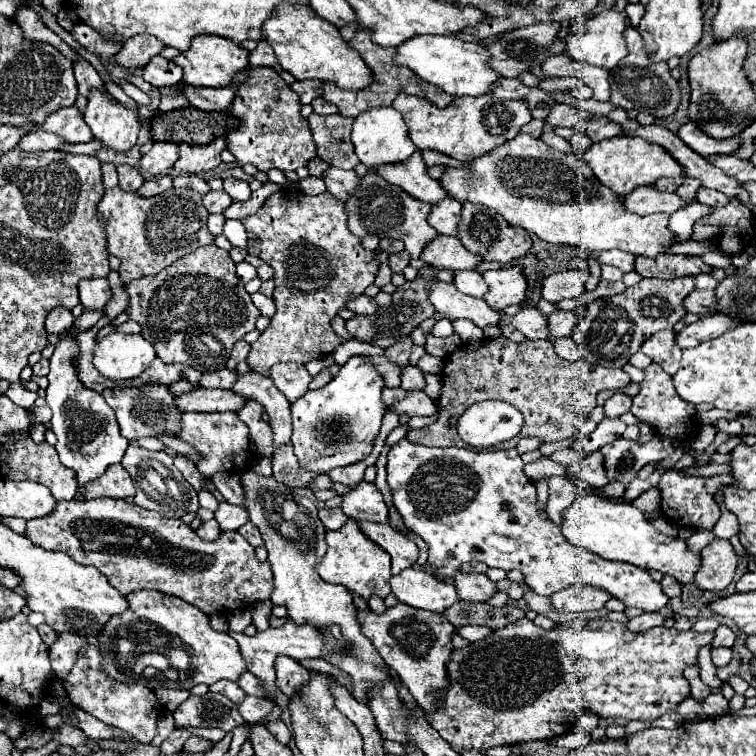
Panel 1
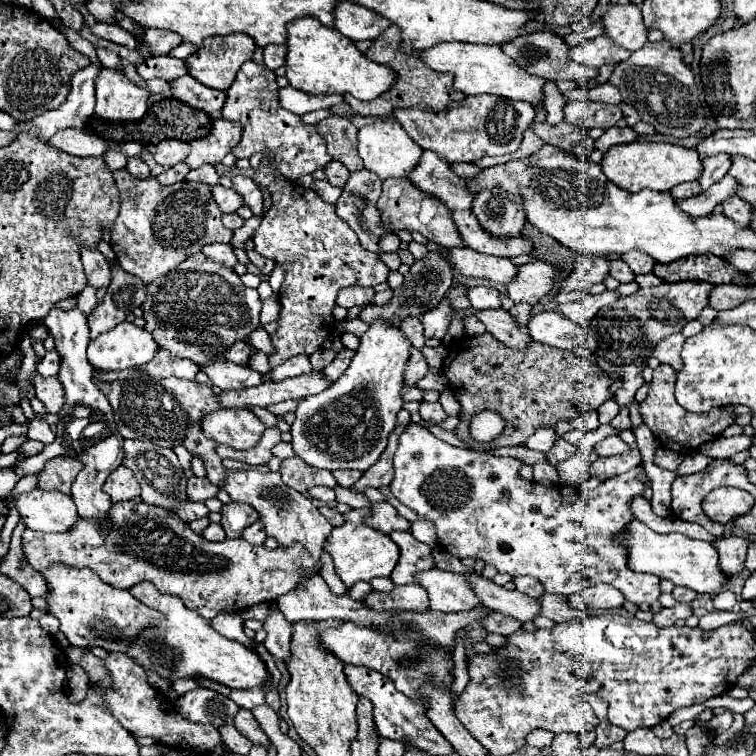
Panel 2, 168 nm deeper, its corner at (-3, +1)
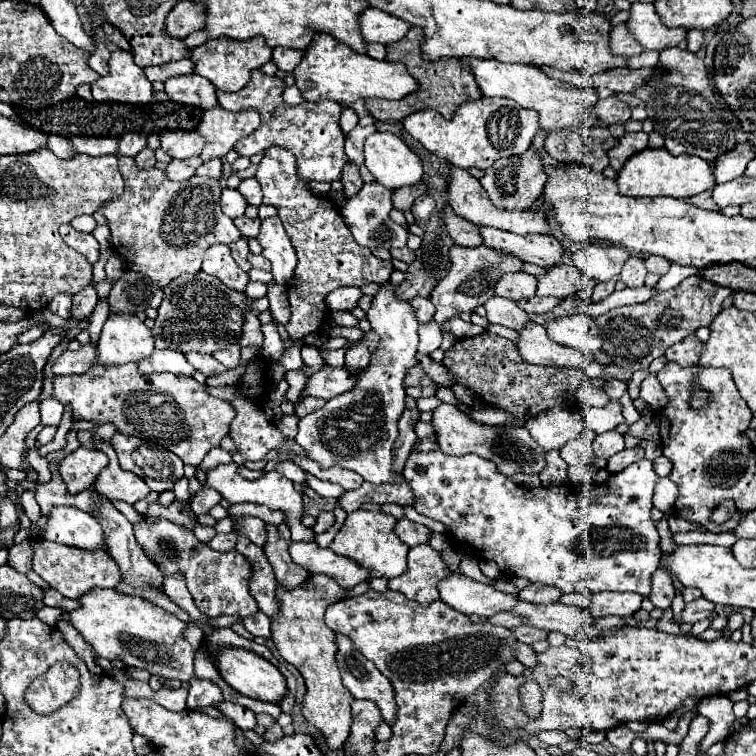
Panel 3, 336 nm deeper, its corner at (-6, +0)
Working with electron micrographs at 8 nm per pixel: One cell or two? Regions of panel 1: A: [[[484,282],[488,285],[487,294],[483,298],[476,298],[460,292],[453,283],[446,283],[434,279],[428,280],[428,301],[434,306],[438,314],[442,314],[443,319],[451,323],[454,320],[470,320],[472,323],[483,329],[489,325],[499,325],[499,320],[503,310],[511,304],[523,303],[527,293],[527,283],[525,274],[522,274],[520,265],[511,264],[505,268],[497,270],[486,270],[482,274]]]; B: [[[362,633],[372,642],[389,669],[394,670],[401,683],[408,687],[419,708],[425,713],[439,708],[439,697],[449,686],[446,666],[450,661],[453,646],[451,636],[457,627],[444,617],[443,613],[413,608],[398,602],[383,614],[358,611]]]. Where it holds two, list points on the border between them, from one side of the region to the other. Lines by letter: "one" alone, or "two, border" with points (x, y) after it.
A: two, border (483, 298), (489, 306), (501, 312)
B: one

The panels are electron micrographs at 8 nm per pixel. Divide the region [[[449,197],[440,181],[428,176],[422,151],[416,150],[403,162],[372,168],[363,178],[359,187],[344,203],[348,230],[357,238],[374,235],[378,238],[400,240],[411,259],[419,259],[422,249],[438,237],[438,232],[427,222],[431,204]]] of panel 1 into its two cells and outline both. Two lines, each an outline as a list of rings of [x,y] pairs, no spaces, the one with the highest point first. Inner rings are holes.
[[[416,150],[403,162],[381,165],[379,168],[372,168],[371,172],[382,176],[384,180],[402,188],[407,194],[430,205],[449,197],[440,181],[428,176],[420,150]]]
[[[371,170],[363,178],[359,178],[359,187],[348,197],[344,207],[348,230],[354,236],[362,239],[370,234],[380,239],[400,240],[411,259],[419,259],[422,249],[433,238],[438,237],[438,232],[427,222],[431,205],[407,194],[405,190],[372,173]]]

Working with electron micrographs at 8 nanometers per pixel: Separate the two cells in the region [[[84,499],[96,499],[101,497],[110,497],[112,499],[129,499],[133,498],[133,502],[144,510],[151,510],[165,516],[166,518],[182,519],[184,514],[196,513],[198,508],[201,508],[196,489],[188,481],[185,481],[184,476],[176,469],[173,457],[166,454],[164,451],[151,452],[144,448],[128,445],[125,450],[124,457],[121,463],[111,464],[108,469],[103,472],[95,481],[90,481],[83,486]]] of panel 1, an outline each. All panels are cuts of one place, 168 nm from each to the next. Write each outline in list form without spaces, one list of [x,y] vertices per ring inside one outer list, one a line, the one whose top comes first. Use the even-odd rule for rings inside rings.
[[[128,445],[121,465],[128,471],[136,486],[133,502],[144,510],[151,510],[166,518],[182,519],[184,514],[196,513],[201,508],[196,489],[176,469],[173,457],[164,451],[151,452],[144,448]]]
[[[121,463],[111,464],[95,481],[90,481],[83,486],[84,499],[110,497],[112,499],[133,498],[136,486],[128,471]]]

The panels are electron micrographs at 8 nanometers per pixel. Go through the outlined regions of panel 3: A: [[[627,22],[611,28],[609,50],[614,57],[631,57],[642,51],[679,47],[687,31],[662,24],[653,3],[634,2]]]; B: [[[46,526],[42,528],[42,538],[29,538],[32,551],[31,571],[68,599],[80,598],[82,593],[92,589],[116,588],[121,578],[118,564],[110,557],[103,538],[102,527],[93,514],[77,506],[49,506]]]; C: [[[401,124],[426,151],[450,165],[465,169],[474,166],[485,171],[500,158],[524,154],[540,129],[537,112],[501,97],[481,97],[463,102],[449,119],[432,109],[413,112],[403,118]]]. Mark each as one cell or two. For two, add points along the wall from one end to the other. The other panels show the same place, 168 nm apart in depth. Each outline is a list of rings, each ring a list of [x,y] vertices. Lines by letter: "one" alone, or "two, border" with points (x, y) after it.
A: two, border (625, 22), (626, 29), (643, 50)
B: two, border (42, 539), (76, 545), (86, 549), (101, 547), (106, 550)
C: one

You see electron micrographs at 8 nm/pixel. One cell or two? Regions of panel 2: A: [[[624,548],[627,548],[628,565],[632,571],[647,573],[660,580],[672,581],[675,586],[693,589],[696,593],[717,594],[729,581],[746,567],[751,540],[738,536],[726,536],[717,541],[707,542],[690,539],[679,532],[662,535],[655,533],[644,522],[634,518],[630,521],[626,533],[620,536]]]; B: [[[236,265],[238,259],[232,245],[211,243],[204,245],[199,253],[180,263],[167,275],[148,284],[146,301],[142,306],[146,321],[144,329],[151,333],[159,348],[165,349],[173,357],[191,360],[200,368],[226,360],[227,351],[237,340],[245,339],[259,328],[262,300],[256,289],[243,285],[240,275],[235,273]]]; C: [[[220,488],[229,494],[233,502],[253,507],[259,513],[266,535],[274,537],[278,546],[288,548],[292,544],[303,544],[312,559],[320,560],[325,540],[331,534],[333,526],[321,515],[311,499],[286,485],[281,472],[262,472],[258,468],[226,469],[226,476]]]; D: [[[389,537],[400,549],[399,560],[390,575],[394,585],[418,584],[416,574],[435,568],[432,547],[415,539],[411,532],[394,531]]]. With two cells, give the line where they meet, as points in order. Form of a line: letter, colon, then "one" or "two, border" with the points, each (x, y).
A: two, border (713, 543), (718, 555), (718, 565), (729, 578)
B: two, border (200, 252), (210, 260), (221, 262), (233, 270)
C: one
D: one

